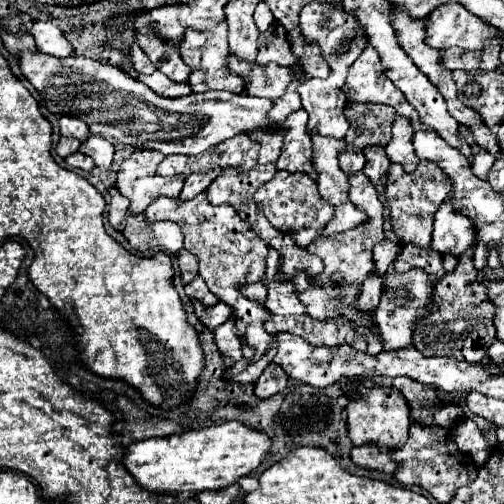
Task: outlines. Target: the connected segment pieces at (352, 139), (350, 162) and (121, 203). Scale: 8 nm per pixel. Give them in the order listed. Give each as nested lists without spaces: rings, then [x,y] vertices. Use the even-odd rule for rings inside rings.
[[[347,102],[345,118],[351,126],[345,140],[359,150],[367,146],[385,148],[391,140],[391,124],[395,120],[395,112],[385,104]]]
[[[347,150],[343,154],[339,154],[339,166],[343,172],[347,174],[355,174],[359,170],[365,168],[365,158],[363,158],[363,152],[357,152],[357,150]]]
[[[111,188],[109,194],[111,194],[109,224],[111,224],[115,230],[123,230],[127,216],[131,216],[131,212],[129,212],[129,200],[127,200],[117,188]]]

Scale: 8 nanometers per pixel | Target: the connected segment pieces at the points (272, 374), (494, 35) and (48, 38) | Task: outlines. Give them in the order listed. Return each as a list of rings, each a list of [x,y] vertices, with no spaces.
[[[269,364],[259,376],[259,380],[255,382],[255,394],[267,398],[267,396],[273,396],[277,390],[283,390],[285,384],[287,384],[285,370],[277,364]]]
[[[445,2],[437,6],[427,22],[425,44],[437,50],[459,46],[463,50],[479,50],[501,38],[501,30],[471,14],[459,2]]]
[[[35,22],[31,28],[31,34],[35,38],[35,46],[39,52],[51,54],[55,58],[75,56],[71,42],[63,36],[61,28],[55,26],[53,22]]]

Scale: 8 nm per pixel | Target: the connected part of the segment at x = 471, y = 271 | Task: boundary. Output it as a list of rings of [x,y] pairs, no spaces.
[[[467,248],[457,260],[457,268],[437,282],[435,288],[441,308],[421,320],[421,324],[417,324],[417,332],[413,334],[415,348],[423,356],[449,356],[465,362],[485,360],[489,346],[495,342],[493,314],[497,308],[489,300],[485,284],[481,284],[475,274],[477,270],[473,266],[473,254]]]

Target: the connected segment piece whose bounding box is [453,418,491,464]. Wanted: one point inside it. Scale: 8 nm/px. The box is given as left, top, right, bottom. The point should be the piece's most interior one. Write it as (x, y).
(468, 436)

